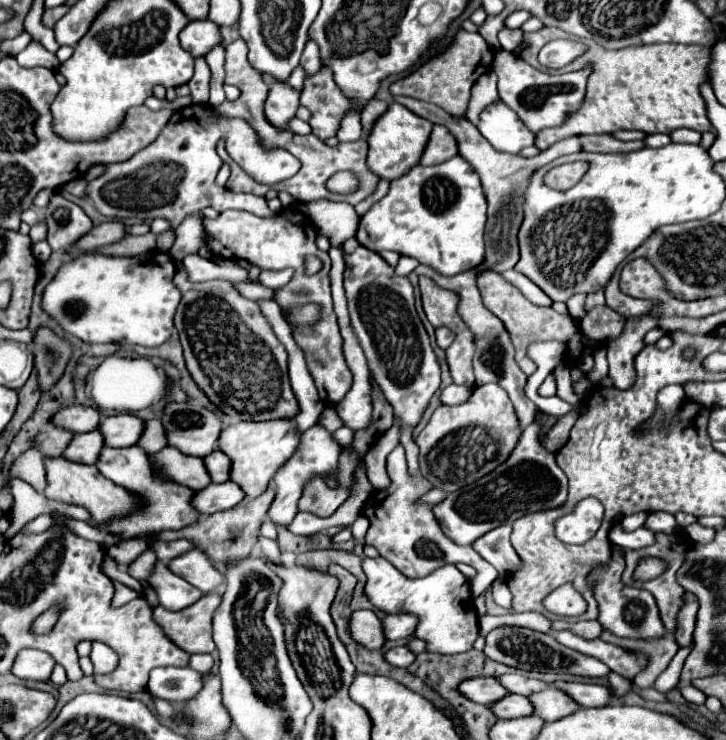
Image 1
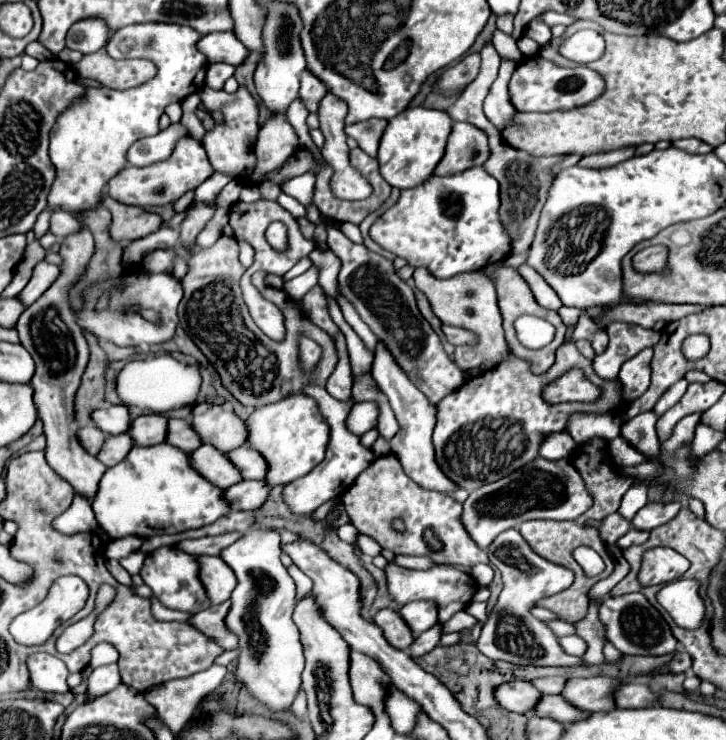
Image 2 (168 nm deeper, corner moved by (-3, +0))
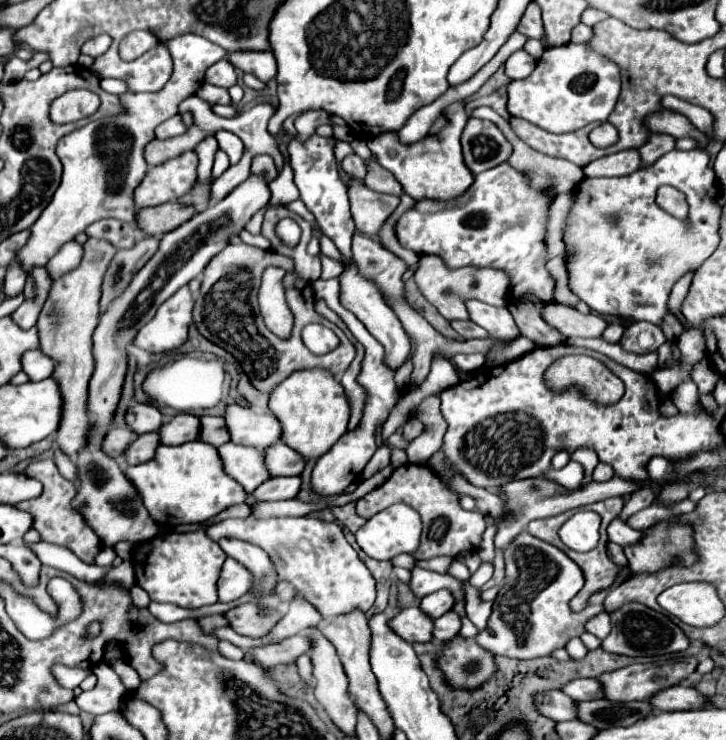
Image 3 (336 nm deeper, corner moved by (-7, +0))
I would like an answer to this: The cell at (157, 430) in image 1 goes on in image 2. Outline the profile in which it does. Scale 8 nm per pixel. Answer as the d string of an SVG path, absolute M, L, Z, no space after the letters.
M169 420L167 442L175 444L177 448L183 448L185 452L193 452L203 444L199 434L193 430L193 426L187 420Z

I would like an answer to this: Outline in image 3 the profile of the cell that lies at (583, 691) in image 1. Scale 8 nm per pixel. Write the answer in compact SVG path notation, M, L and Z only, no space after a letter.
M671 686L665 690L659 690L649 698L649 704L657 710L693 710L707 704L707 698L699 694L695 688L685 686Z

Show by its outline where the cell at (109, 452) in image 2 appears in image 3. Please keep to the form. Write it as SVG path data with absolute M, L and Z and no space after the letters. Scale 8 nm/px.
M149 432L149 434L141 434L131 442L131 448L127 448L127 464L141 464L153 458L155 448L159 446L159 434L157 432Z

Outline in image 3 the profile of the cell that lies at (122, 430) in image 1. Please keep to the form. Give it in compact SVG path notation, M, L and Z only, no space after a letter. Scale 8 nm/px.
M177 414L159 428L161 444L185 444L199 438L199 418L193 414Z

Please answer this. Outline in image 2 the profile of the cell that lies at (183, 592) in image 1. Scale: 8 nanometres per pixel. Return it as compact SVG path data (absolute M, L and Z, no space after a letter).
M161 546L147 554L143 568L141 568L141 578L143 582L153 590L155 598L171 610L183 610L189 614L197 614L203 608L209 608L211 602L205 594L205 588L199 580L199 556L187 554L179 550L177 546Z

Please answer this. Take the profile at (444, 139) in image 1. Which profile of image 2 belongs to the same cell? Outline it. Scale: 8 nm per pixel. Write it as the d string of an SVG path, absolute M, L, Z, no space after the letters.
M455 122L447 142L447 152L437 168L439 176L453 176L473 166L483 166L491 156L487 134L473 124Z

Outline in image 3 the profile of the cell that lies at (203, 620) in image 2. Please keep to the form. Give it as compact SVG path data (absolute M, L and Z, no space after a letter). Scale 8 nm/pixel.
M239 604L223 612L223 618L237 634L261 638L277 624L277 620L281 618L281 612L269 612L267 616L259 616L255 604Z

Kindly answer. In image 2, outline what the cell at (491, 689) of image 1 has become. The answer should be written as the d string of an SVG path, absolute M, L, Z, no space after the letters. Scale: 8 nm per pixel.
M517 680L511 684L499 686L499 692L495 696L499 704L503 704L503 708L517 712L517 714L531 714L543 694L533 684Z

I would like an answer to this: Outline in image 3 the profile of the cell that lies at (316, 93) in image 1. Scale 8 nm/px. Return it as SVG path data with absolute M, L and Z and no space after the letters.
M349 154L349 156L345 156L343 162L341 162L341 168L343 168L349 176L365 178L365 164L363 164L363 160L361 160L357 154Z

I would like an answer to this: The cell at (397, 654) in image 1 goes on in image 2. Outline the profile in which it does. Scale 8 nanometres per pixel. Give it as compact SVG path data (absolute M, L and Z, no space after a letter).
M437 622L429 630L425 630L421 636L417 636L415 644L411 644L411 648L409 648L411 656L423 656L429 650L433 650L439 644L439 640L441 640L441 628L443 628L443 624Z

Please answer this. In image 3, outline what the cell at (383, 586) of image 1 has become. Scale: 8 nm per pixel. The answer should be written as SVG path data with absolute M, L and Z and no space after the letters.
M413 568L411 570L411 580L409 580L409 588L417 598L423 598L431 592L437 590L451 590L455 602L461 602L465 598L465 590L463 590L463 580L457 580L449 574L439 574L439 572L431 572L431 570L423 570L423 568Z

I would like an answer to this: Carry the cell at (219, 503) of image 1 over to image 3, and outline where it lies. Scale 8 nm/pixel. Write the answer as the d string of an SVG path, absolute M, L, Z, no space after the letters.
M289 476L289 478L271 478L265 480L261 484L259 490L255 490L251 496L267 502L267 500L289 500L295 498L295 494L299 492L301 486L301 478L299 476Z

